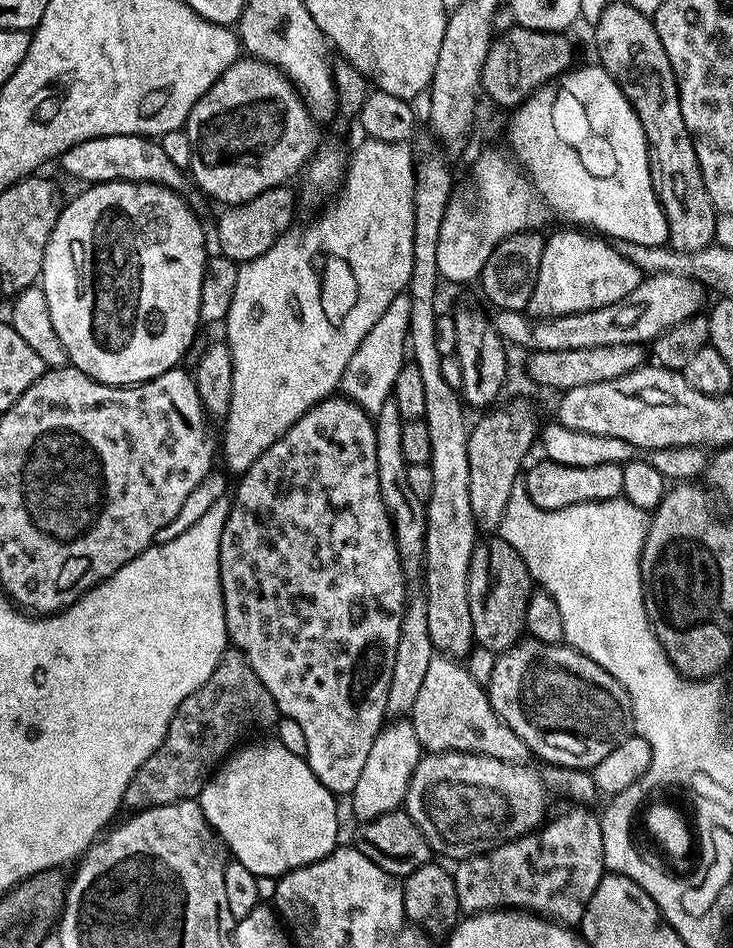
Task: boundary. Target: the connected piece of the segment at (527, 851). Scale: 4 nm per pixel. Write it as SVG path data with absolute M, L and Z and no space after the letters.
M568 806L564 813L557 820L549 819L540 825L534 832L527 832L526 835L520 836L517 840L503 844L502 847L496 847L489 852L480 853L479 856L469 857L455 865L453 869L454 886L458 890L458 902L465 913L475 914L478 912L490 912L493 910L527 910L537 916L544 917L545 920L553 921L565 926L579 925L580 919L586 914L586 906L590 898L594 898L594 890L598 890L598 882L606 875L604 866L604 855L602 854L602 826L600 817L593 809L588 806Z

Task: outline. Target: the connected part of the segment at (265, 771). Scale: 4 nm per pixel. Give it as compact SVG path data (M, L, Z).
M269 738L261 744L252 744L256 742L248 742L243 746L237 747L223 761L222 767L209 779L204 788L200 791L198 803L202 814L208 819L208 824L215 830L217 836L220 837L225 849L239 862L242 866L246 866L246 870L250 870L257 876L275 876L277 878L286 872L292 872L296 868L301 868L304 864L313 864L322 858L326 858L338 847L336 840L340 836L340 812L336 809L337 797L330 790L326 790L326 786L322 786L318 782L318 778L310 770L307 759L298 754L290 754L290 750L286 750L286 746L282 746L275 739Z

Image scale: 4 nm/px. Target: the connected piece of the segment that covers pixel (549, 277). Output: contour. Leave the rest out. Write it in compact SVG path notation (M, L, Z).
M582 230L568 231L572 232L556 232L544 241L538 282L527 306L533 317L565 316L610 306L618 302L618 298L626 298L626 294L641 282L640 268L627 260L619 247Z

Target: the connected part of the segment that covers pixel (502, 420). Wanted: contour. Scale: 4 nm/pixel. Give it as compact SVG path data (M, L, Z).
M513 399L506 403L510 404L501 403L485 411L481 415L485 416L476 425L473 423L468 433L470 510L474 512L477 529L484 534L492 534L499 529L512 493L517 491L526 464L524 459L532 443L535 445L538 440L536 412L531 408L531 403L527 399Z

